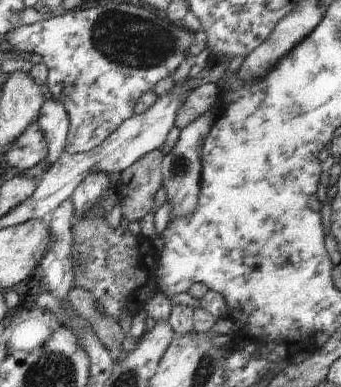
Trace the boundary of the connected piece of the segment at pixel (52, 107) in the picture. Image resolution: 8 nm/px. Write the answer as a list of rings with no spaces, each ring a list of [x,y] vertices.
[[[46,100],[44,110],[40,112],[40,126],[44,128],[50,142],[50,166],[54,166],[62,154],[68,150],[68,136],[72,132],[72,120],[68,108],[58,100]]]

